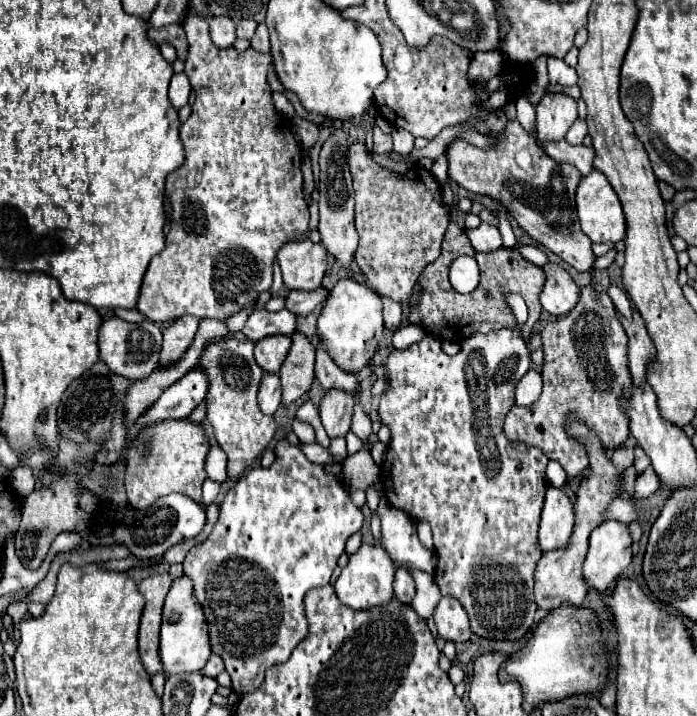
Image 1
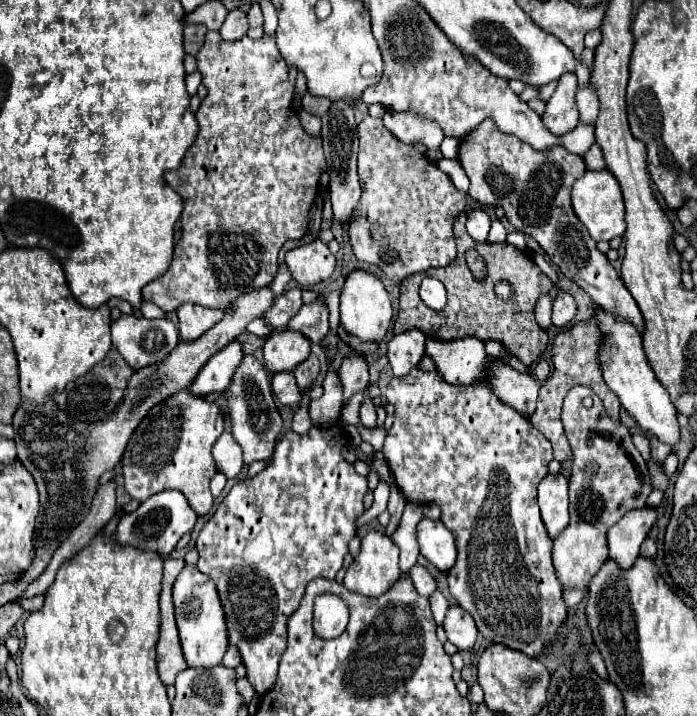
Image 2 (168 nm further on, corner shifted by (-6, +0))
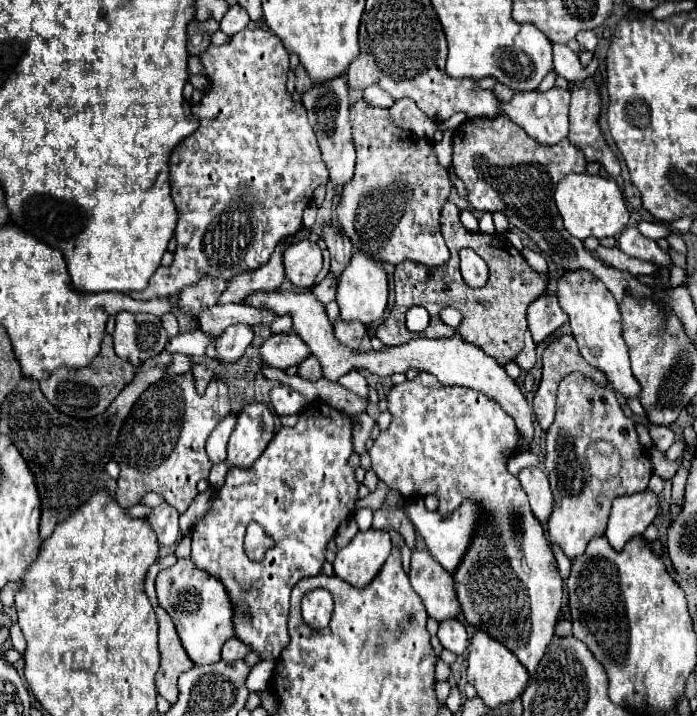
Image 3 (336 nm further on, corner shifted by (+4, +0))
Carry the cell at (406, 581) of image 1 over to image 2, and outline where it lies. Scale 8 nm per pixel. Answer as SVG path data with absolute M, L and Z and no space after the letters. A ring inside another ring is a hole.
M415 565L411 571L409 571L411 579L413 579L413 585L417 589L419 595L423 597L431 597L431 593L437 589L437 581L433 579L433 575L423 567L423 565Z

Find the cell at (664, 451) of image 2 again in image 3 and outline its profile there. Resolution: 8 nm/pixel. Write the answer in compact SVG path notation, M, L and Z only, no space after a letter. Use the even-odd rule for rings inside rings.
M651 425L649 427L649 433L651 433L651 439L653 439L653 445L659 449L659 451L667 451L671 445L673 445L673 431L669 427L663 427L663 425Z

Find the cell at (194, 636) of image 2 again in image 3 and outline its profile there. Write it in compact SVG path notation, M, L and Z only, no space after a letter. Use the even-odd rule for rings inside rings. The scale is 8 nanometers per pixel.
M179 559L173 567L157 575L157 597L161 607L171 615L177 635L193 665L211 665L221 659L221 647L233 633L233 613L221 581L197 569L191 559Z

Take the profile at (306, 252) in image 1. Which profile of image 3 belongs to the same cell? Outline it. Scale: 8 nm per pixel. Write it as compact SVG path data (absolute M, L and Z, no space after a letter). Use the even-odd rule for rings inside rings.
M309 239L293 243L283 253L285 275L295 287L313 287L315 277L323 269L323 253Z

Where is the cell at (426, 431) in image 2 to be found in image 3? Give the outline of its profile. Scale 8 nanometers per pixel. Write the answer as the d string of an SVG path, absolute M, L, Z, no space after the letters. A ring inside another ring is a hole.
M419 373L413 381L395 385L387 393L387 405L391 413L391 425L379 433L369 451L373 469L389 489L397 489L405 499L423 499L427 495L435 495L439 499L437 511L441 515L449 515L469 499L475 501L479 511L489 517L487 523L477 523L469 549L459 567L453 571L455 593L467 623L503 643L533 675L555 635L563 589L557 561L545 531L533 517L529 499L523 493L517 475L509 473L507 469L509 457L521 451L523 441L515 421L495 401L483 399L477 391L466 387L441 385L429 373Z

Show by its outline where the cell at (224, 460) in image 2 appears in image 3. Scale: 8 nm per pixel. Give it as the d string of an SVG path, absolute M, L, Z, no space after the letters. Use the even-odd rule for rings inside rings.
M227 415L215 427L215 431L209 435L209 439L207 439L207 455L209 455L209 461L213 465L225 463L225 459L227 459L227 441L231 437L233 425L235 425L235 415Z

